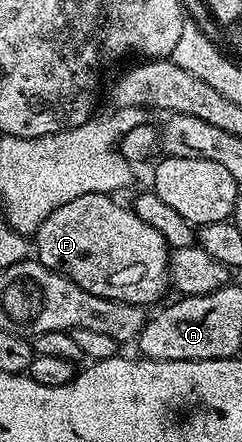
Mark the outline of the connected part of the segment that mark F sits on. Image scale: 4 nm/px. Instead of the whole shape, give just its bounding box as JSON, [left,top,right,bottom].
[34,194,170,307]

